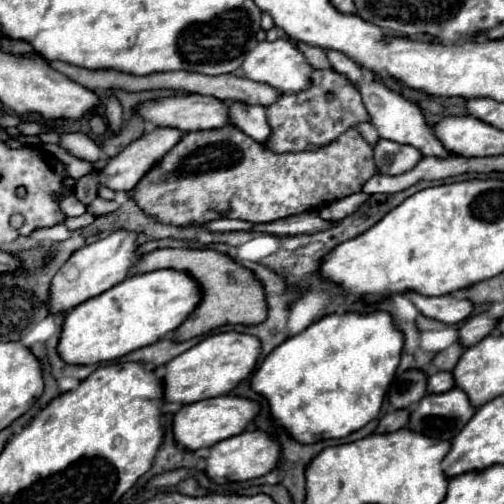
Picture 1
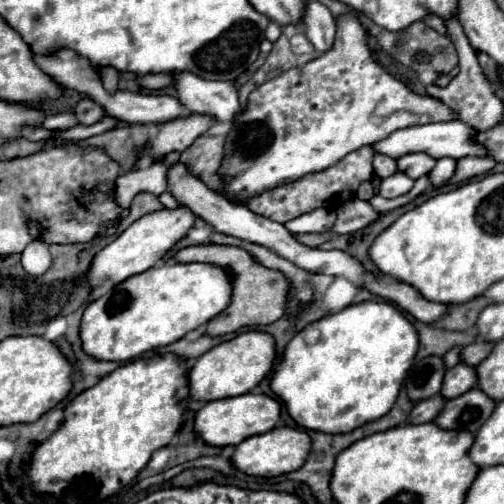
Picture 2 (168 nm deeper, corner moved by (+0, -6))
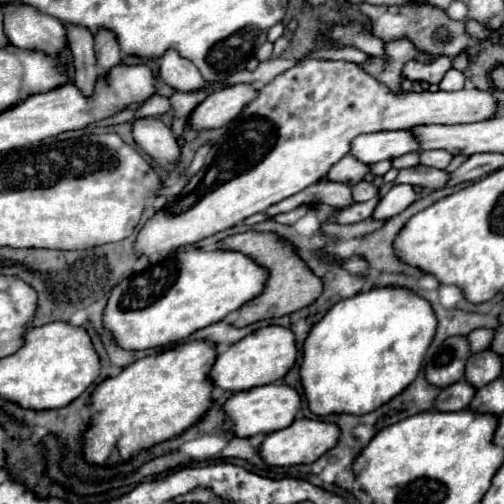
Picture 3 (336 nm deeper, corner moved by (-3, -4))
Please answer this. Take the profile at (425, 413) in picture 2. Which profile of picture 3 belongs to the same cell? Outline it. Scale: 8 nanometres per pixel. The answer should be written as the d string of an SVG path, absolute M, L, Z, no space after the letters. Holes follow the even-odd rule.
M460 380L454 386L448 386L438 394L438 398L434 400L434 410L438 410L438 412L464 410L470 404L472 396L474 396L472 386L464 380Z

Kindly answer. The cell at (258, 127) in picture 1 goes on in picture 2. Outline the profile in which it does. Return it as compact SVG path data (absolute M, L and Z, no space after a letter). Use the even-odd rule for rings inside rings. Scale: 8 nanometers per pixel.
M173 72L179 102L193 114L211 114L217 122L231 124L241 112L233 82L203 80L191 72Z

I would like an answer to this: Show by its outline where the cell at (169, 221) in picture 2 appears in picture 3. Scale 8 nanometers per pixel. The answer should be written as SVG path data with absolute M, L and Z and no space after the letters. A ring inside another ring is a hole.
M304 58L290 70L278 74L274 80L258 90L258 96L244 106L244 110L226 126L224 136L210 148L204 168L184 186L178 196L170 196L166 206L156 212L134 242L134 254L150 258L158 252L176 250L180 246L196 244L206 236L222 232L256 212L268 210L272 204L302 192L306 186L320 182L328 170L342 160L352 140L360 134L384 132L384 130L408 130L426 124L466 124L480 122L496 112L496 100L492 94L478 88L464 88L458 92L392 92L386 84L378 82L356 62Z

